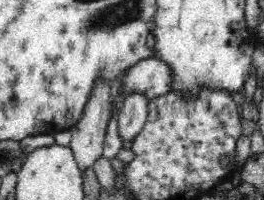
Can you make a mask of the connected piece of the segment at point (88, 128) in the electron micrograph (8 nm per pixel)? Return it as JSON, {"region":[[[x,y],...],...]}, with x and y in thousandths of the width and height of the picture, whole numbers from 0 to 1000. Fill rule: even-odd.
{"region":[[[375,375],[367,415],[360,415],[345,475],[337,475],[307,595],[261,640],[273,675],[261,730],[311,860],[352,840],[352,815],[390,775],[402,645],[413,615],[413,585],[420,585],[420,430],[428,430],[428,415],[402,405],[394,385],[379,385]]]}

